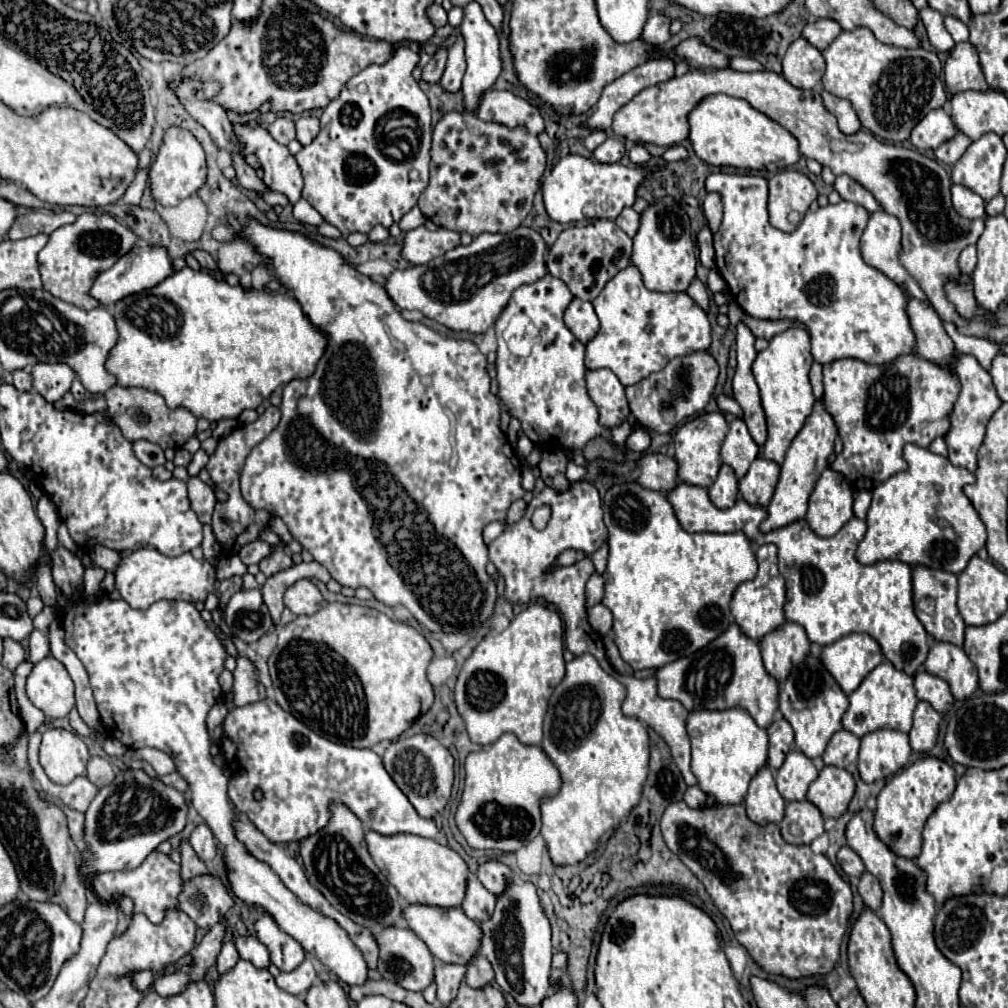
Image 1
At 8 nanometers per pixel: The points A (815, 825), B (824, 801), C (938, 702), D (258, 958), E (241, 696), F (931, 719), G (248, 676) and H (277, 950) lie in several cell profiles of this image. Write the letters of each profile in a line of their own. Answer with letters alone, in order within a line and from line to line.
A
B
C
D
E G
F
H

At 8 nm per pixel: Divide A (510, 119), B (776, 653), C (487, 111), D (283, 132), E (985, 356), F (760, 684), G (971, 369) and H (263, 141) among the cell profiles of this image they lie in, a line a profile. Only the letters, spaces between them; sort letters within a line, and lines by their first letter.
A C
B
D
E
F
G
H

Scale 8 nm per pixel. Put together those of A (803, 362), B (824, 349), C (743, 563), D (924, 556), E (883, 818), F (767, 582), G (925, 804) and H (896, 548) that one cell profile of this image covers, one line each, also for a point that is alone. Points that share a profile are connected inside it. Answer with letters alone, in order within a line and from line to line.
A
B
C
D H
E G
F

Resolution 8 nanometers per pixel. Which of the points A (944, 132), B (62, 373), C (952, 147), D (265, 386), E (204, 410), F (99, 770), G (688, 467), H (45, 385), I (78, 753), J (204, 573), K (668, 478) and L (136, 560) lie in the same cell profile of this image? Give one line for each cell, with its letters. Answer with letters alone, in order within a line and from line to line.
A
B H
C
D E
F
G
I
J L
K

